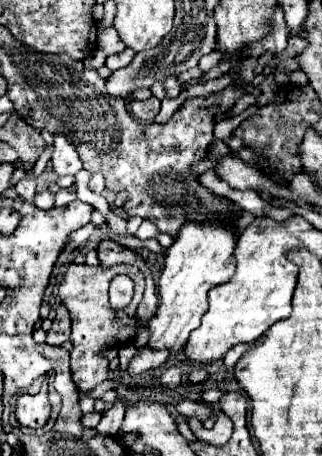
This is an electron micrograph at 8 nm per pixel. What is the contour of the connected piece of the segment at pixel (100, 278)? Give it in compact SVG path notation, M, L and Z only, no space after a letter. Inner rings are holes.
M71 264L67 268L67 272L65 272L65 276L61 278L61 284L59 284L59 296L61 296L61 302L67 306L67 310L71 314L71 322L73 322L73 330L71 330L71 342L73 342L71 374L73 374L73 382L77 384L77 388L81 392L87 392L93 386L97 386L99 382L107 380L107 358L103 356L103 350L131 342L131 338L133 338L133 334L139 326L139 322L137 322L133 313L135 313L143 298L144 288L144 276L141 276L141 272L137 268L129 268L127 264L119 264L117 268ZM117 274L125 274L134 282L132 302L121 312L115 312L109 306L109 294L107 294L109 284Z

